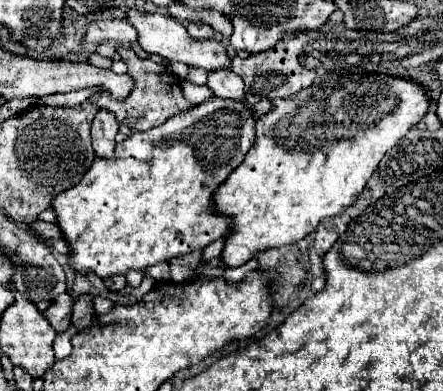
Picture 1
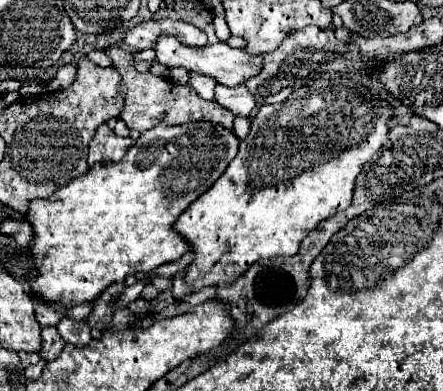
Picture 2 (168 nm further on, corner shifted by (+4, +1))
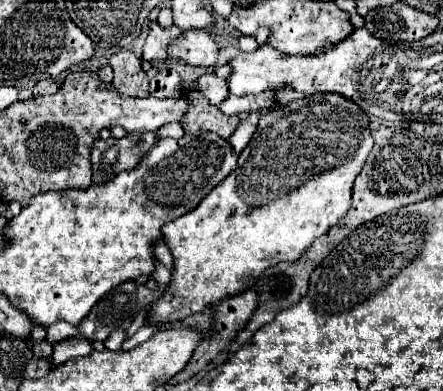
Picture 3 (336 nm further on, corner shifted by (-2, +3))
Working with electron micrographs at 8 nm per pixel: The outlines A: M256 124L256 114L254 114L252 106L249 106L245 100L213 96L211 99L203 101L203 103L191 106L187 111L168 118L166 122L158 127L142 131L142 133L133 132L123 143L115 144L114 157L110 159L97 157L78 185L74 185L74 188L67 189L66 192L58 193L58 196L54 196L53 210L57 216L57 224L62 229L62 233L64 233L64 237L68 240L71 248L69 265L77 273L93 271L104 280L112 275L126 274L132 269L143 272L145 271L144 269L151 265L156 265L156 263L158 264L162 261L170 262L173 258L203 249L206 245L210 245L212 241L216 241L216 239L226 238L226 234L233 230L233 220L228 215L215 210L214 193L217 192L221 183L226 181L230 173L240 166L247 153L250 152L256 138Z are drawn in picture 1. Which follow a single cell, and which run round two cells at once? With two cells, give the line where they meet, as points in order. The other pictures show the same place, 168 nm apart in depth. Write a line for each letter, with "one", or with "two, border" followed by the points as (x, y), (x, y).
A: one

